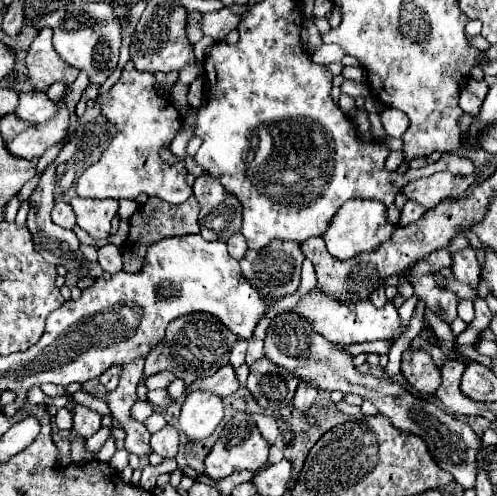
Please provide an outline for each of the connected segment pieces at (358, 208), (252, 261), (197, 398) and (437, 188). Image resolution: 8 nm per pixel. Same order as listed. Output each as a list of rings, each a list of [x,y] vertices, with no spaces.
[[[348,200],[336,212],[336,218],[332,220],[332,226],[326,230],[324,240],[326,240],[328,252],[334,258],[348,260],[348,258],[354,258],[356,254],[376,250],[380,244],[384,244],[394,234],[394,230],[396,230],[396,226],[390,224],[388,210],[382,202],[376,202],[376,200]]]
[[[272,242],[272,246],[266,246],[264,250],[248,250],[246,256],[240,260],[240,268],[244,278],[264,296],[270,300],[278,300],[284,296],[290,296],[298,290],[300,284],[300,266],[304,256],[300,254],[300,244],[296,242]]]
[[[190,392],[182,404],[180,430],[190,442],[208,438],[224,416],[222,400],[208,392]]]
[[[436,172],[428,178],[408,182],[400,192],[408,200],[414,200],[422,206],[436,206],[442,200],[456,198],[462,192],[466,192],[470,188],[470,184],[474,182],[474,178],[476,178],[476,174],[460,178],[460,176],[454,176],[450,172]]]

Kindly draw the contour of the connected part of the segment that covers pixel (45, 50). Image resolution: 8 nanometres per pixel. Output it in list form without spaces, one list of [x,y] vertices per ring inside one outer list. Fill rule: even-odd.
[[[48,28],[40,30],[36,40],[32,42],[28,56],[26,56],[26,66],[30,72],[28,74],[30,82],[36,92],[46,92],[56,82],[70,86],[78,76],[78,70],[68,66],[56,54],[56,50],[52,46],[52,30],[48,30]]]

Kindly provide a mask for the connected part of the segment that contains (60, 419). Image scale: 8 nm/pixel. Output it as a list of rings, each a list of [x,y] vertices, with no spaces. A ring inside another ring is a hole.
[[[60,408],[54,422],[60,430],[70,430],[72,428],[72,412],[68,408]]]

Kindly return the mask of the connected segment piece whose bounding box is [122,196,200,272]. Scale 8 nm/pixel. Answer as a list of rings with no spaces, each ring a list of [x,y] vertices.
[[[190,196],[182,204],[168,204],[160,198],[148,198],[144,206],[140,206],[132,218],[130,218],[130,234],[122,246],[122,256],[124,256],[124,272],[138,272],[144,264],[144,256],[150,244],[166,238],[166,236],[186,236],[186,234],[196,234],[200,232],[198,226],[198,212],[200,206],[194,196]]]

